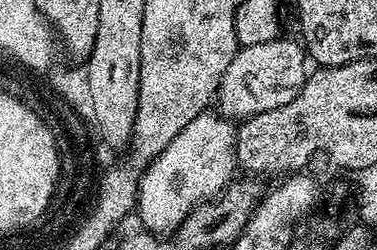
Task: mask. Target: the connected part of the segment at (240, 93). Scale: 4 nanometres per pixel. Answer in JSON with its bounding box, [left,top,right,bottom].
[214,36,306,120]

